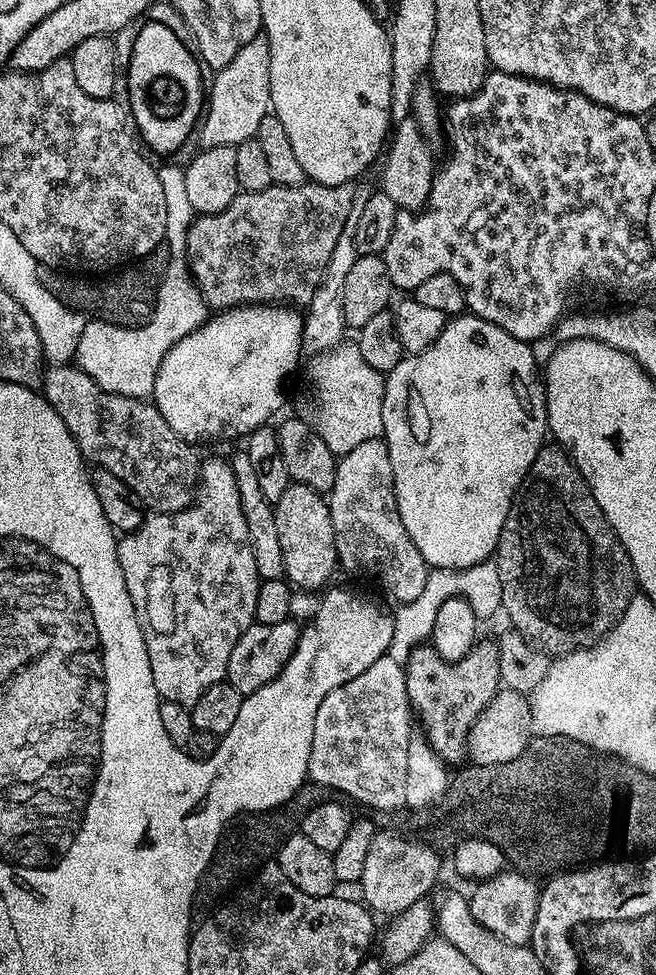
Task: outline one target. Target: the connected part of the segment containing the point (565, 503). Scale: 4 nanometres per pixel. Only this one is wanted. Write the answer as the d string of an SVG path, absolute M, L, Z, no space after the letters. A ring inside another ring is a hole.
M559 446L541 448L534 458L530 470L524 475L524 481L520 483L520 489L517 490L516 497L512 499L508 517L502 526L502 534L496 543L494 562L498 566L498 578L502 578L502 612L503 615L508 615L508 620L512 623L509 625L553 657L564 656L568 652L589 648L598 643L620 621L622 614L630 606L633 596L637 595L638 592L634 566L630 562L630 554L626 554L626 550L620 539L614 534L610 522L606 522L598 502L594 502L594 494L590 494L587 482L584 481L582 474L576 469L576 463Z

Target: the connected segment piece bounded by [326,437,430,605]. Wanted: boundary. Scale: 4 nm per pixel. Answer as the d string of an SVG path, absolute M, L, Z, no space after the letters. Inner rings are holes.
M381 437L370 438L341 455L336 461L334 486L326 499L330 522L334 522L339 567L377 580L396 599L397 605L414 602L426 590L430 569L422 554L418 554L418 546L414 546L410 534L406 534L406 526L402 526L388 443Z

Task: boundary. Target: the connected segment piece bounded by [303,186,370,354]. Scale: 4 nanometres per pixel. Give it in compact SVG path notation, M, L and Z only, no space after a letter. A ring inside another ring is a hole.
M362 186L356 188L354 206L350 210L350 218L346 218L346 226L342 230L342 238L338 238L334 246L334 254L330 254L330 262L324 271L324 277L320 279L318 290L314 298L303 313L304 317L304 346L303 351L309 354L317 354L334 348L345 339L346 325L344 323L344 311L342 310L342 286L346 282L346 274L350 274L350 266L356 261L356 247L354 246L354 226L358 222L358 214L362 214L362 206L370 195L369 189Z

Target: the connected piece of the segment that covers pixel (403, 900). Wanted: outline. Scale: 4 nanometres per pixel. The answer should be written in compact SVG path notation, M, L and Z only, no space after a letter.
M377 831L370 842L370 851L366 853L366 870L362 870L358 891L361 892L359 895L363 903L373 913L381 912L387 918L395 918L410 906L421 903L425 899L424 895L437 887L436 879L440 876L437 849L428 842L419 844L416 840L408 839L412 838L404 834Z

